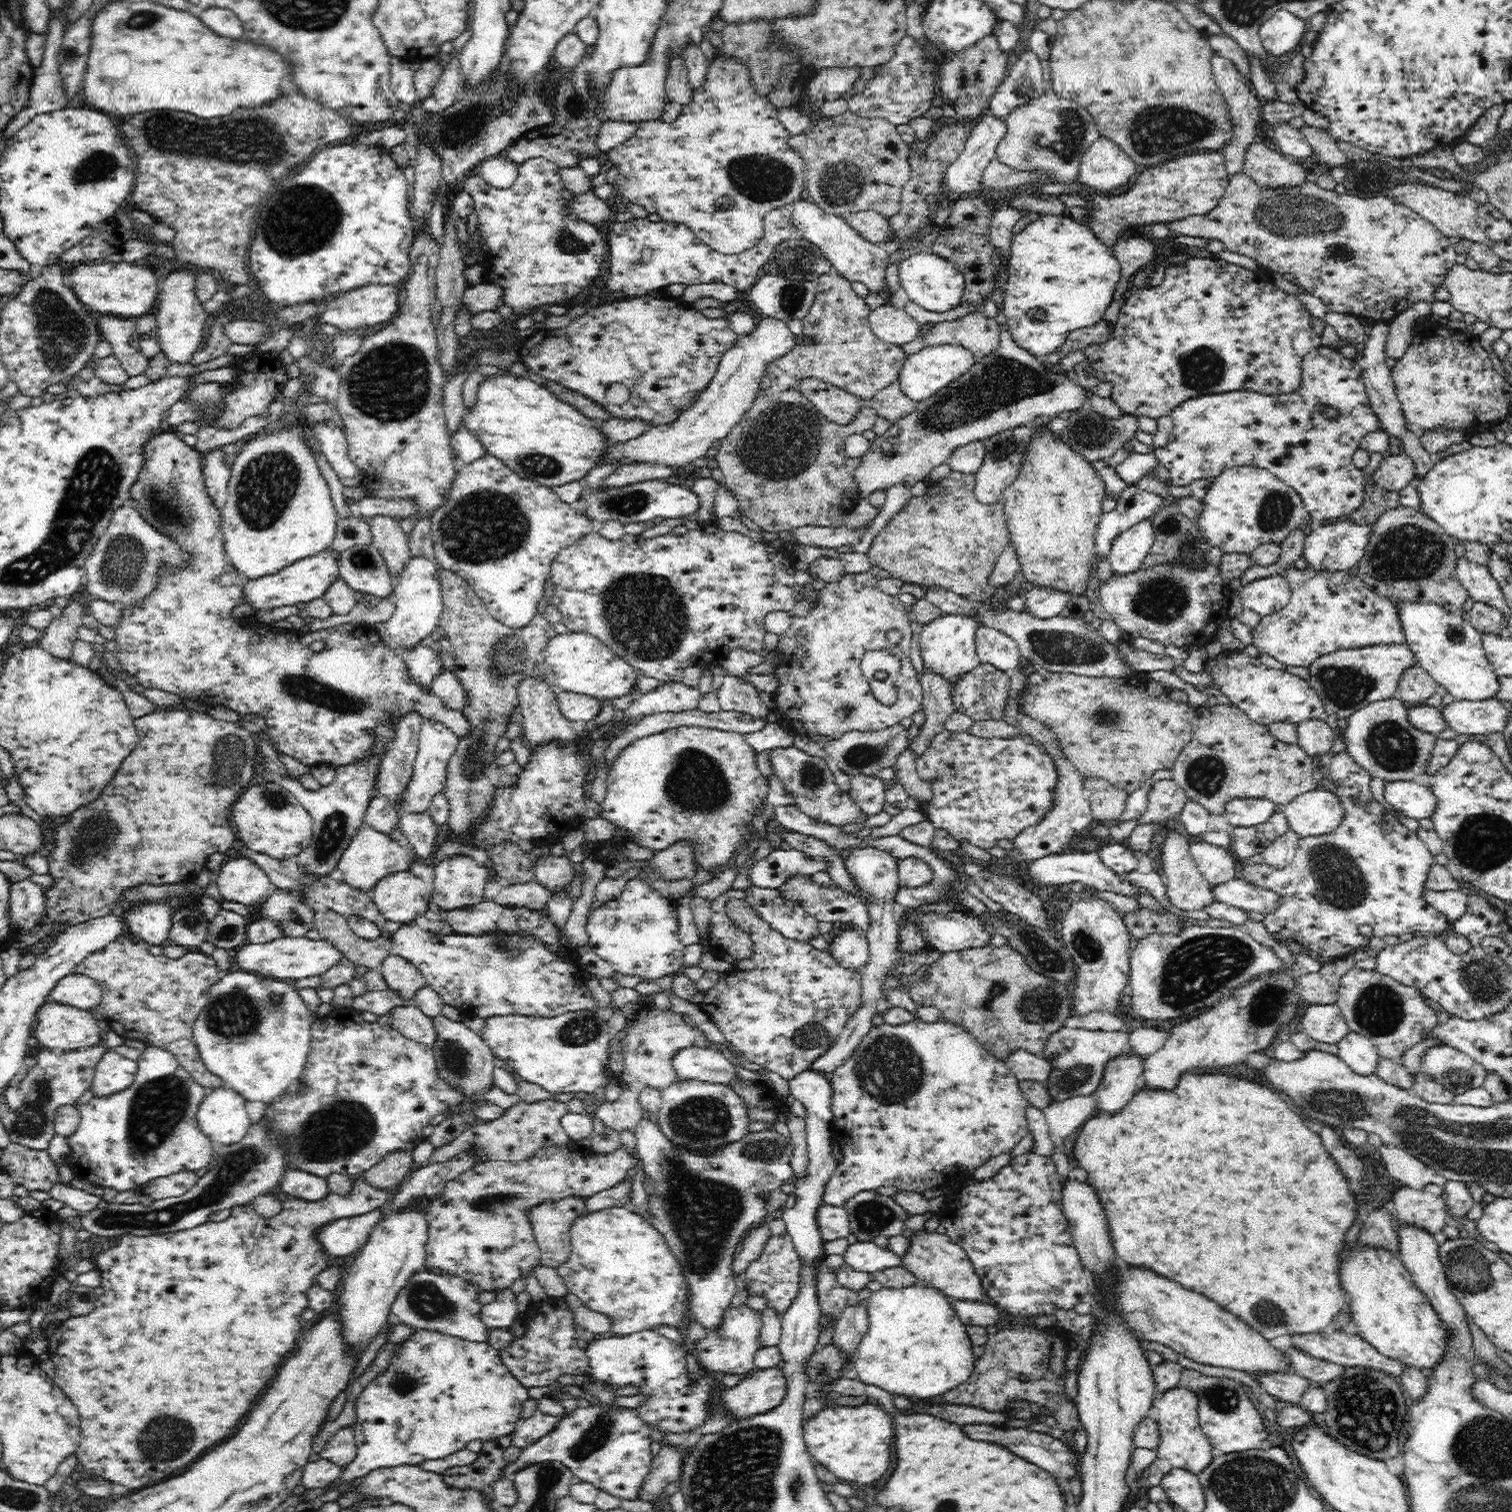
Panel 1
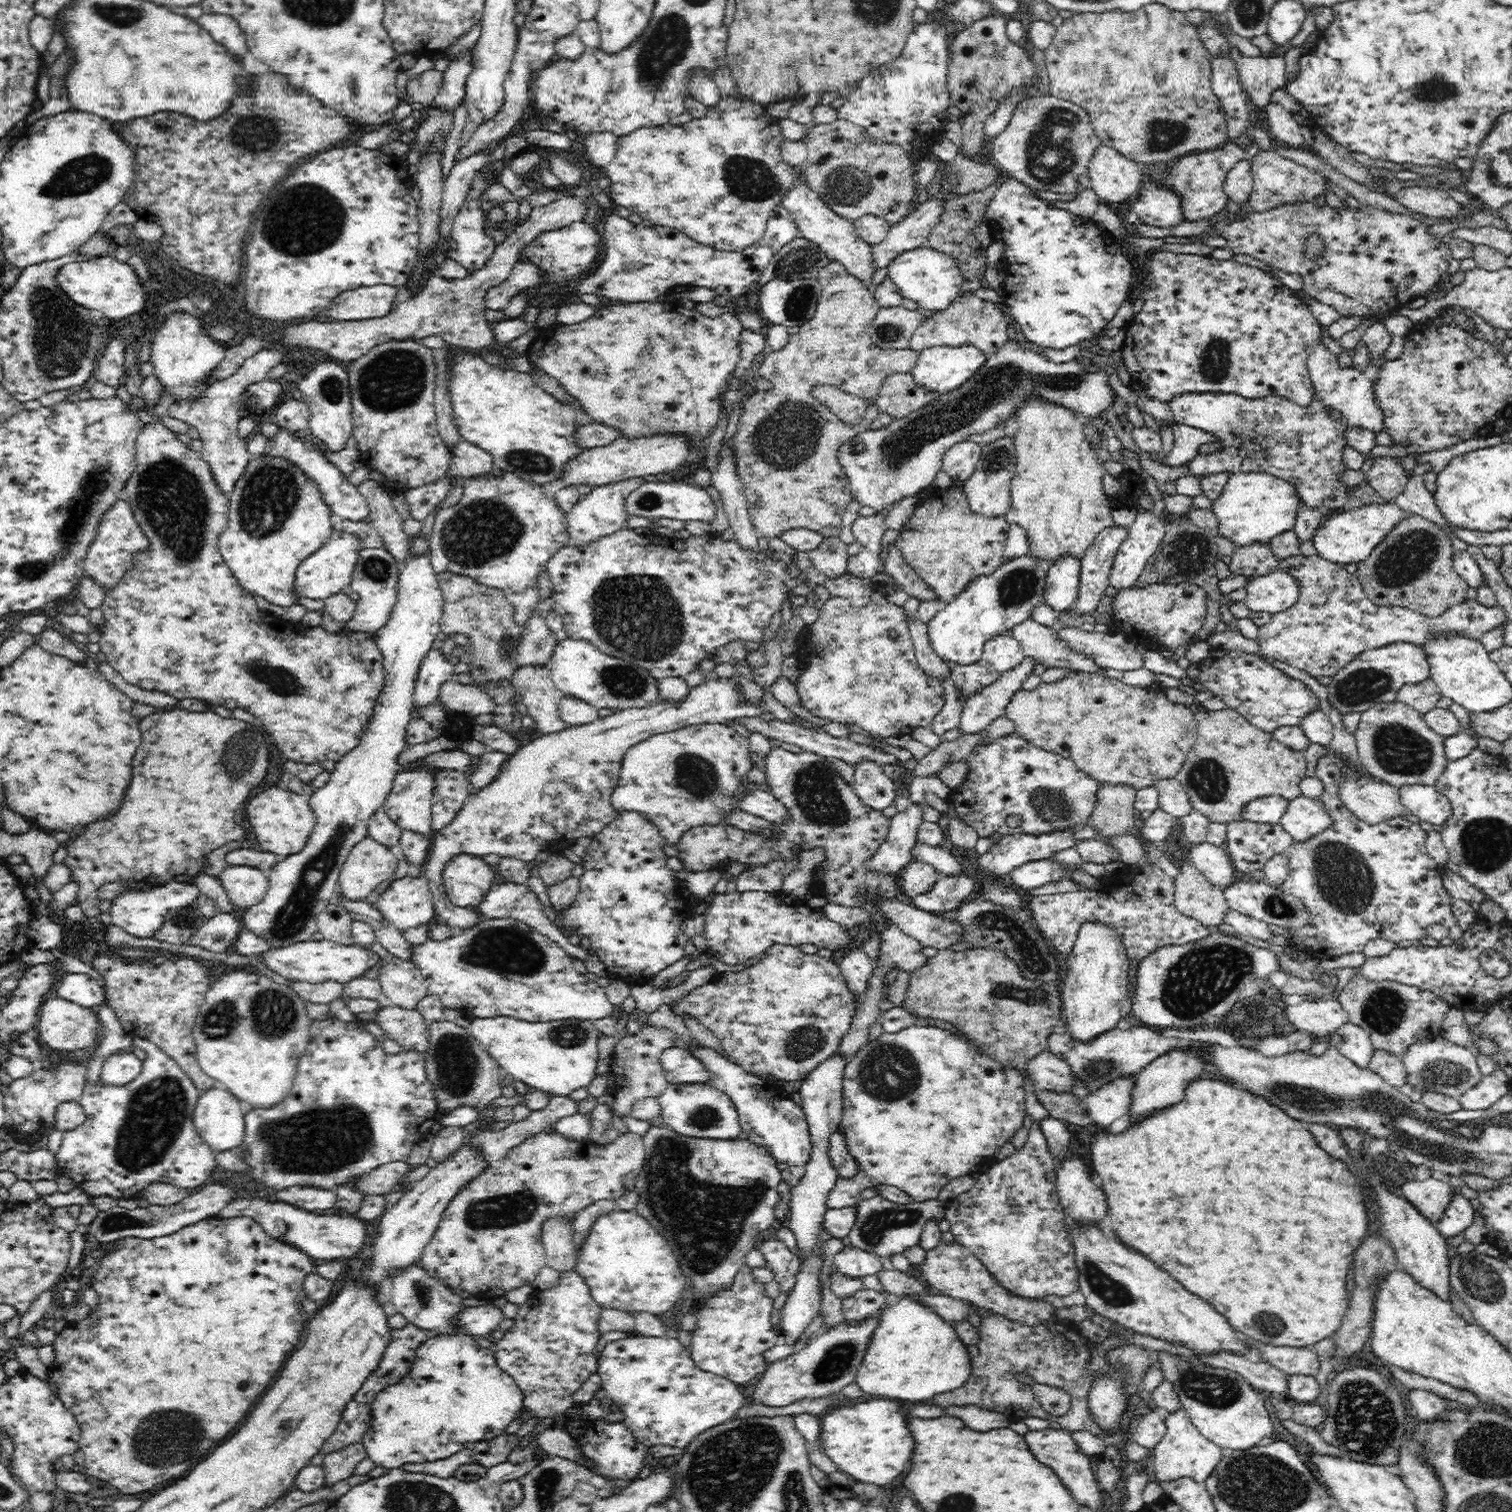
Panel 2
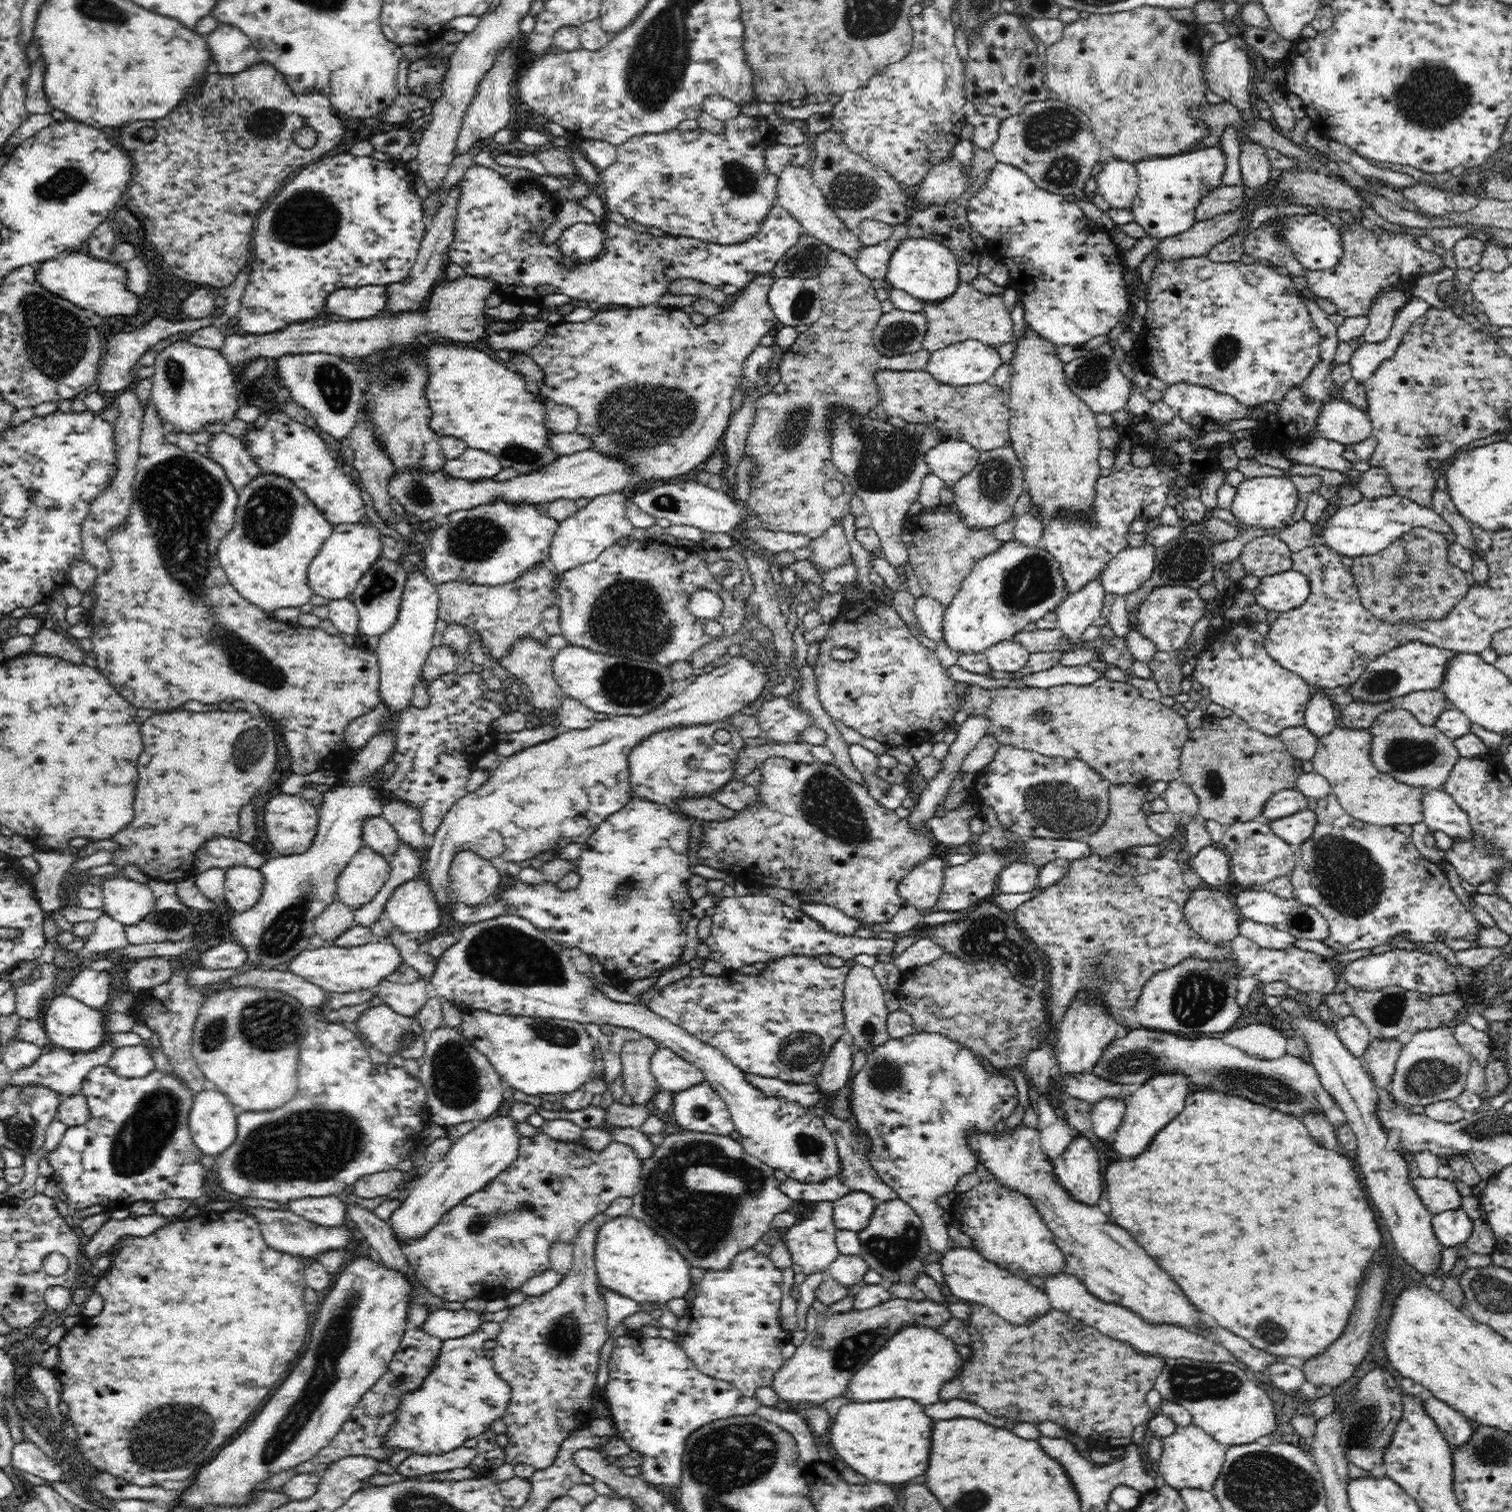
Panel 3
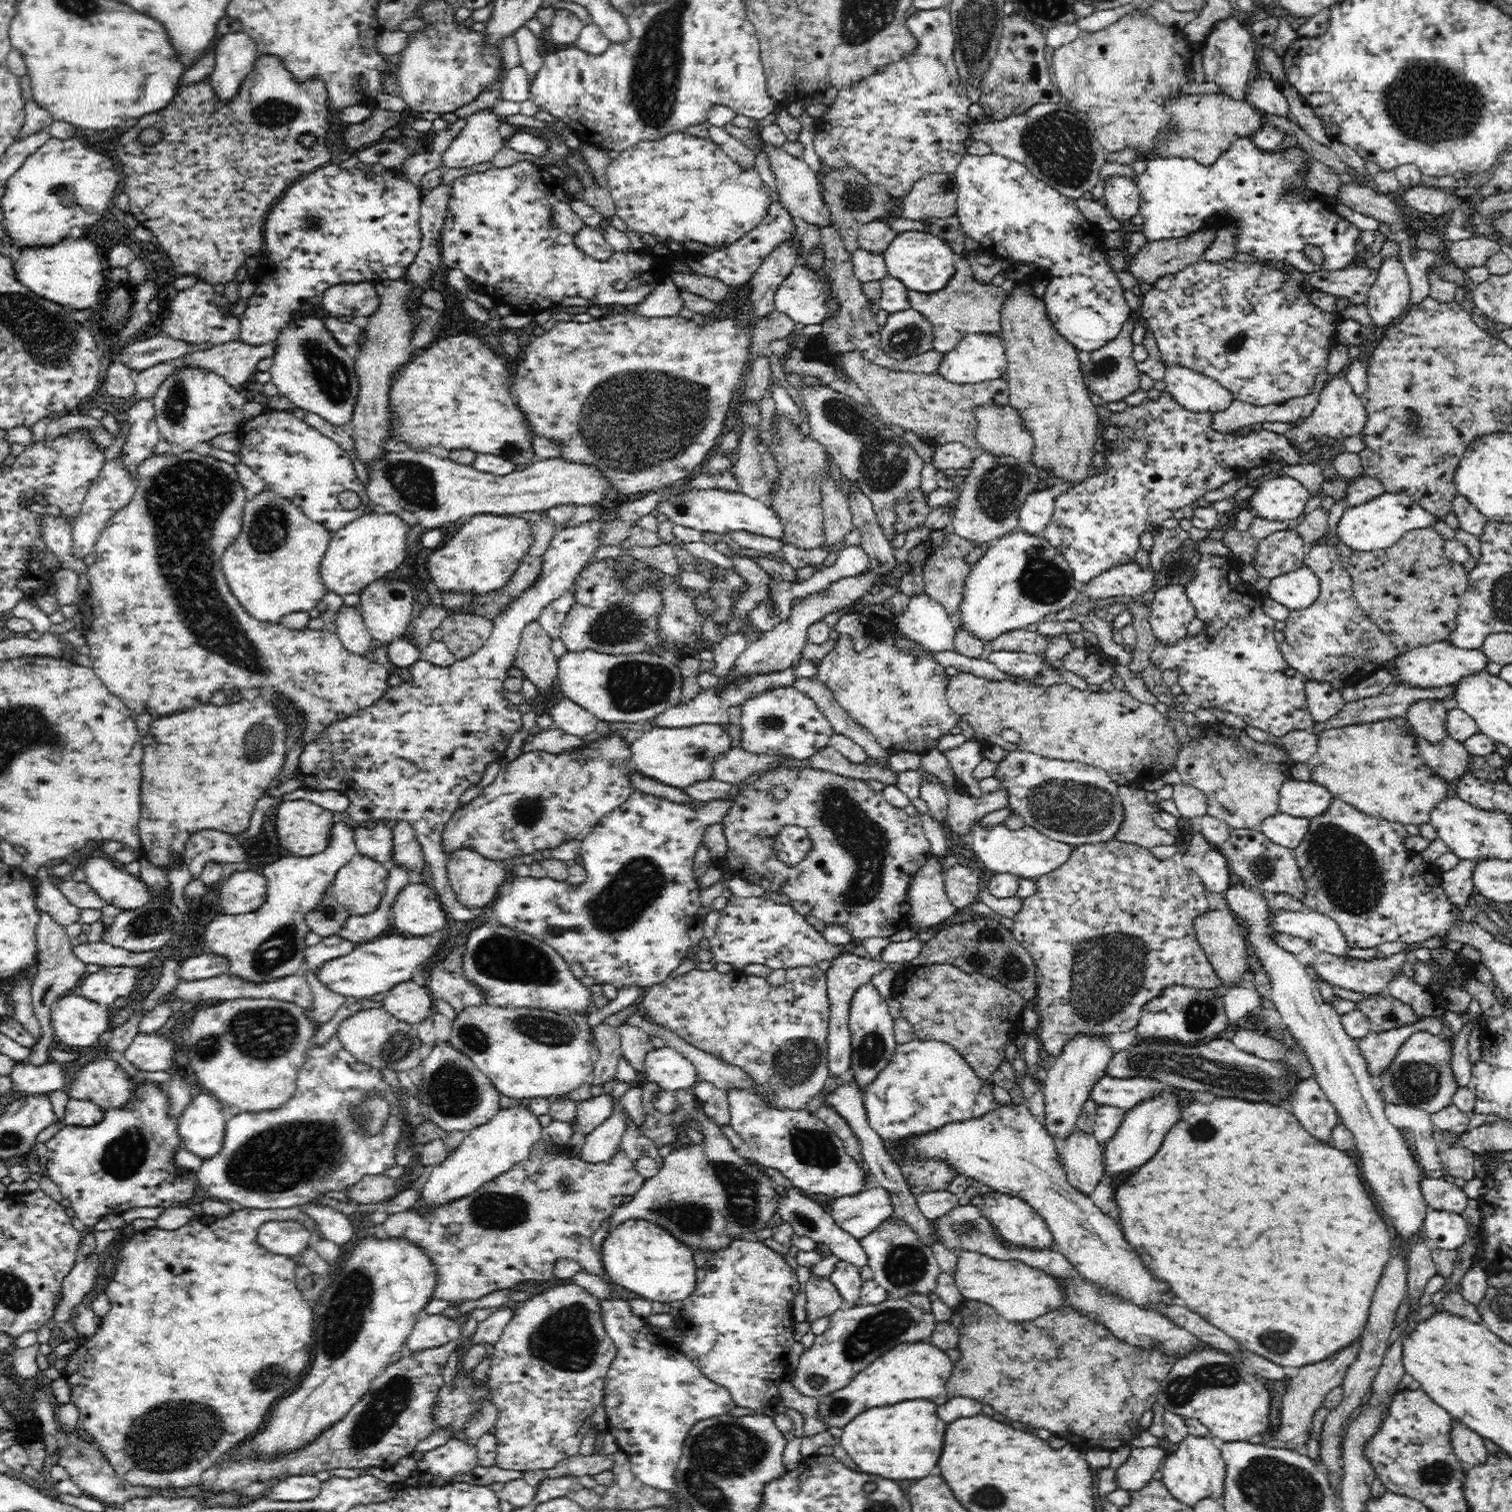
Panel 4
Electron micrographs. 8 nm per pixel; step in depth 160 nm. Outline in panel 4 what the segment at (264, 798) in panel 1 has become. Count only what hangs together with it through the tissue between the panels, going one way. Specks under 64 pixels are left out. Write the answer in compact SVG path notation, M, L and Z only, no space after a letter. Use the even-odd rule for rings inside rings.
M283 799L274 806L275 833L282 848L296 856L312 856L326 846L331 811L308 800Z

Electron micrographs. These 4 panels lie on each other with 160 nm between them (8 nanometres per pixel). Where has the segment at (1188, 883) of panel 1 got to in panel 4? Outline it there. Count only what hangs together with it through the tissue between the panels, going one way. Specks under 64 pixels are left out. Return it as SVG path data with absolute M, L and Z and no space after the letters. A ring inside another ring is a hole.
M1218 905L1213 910L1206 908L1198 912L1192 920L1192 927L1200 946L1209 957L1215 971L1221 976L1223 985L1240 981L1247 975L1246 940L1242 934L1244 925L1230 908L1227 910L1227 905Z

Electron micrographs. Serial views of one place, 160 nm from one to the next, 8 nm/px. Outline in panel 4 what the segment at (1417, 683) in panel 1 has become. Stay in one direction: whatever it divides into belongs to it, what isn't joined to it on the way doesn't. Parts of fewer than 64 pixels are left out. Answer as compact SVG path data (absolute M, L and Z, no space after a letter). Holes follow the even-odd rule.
M1423 699L1408 704L1404 720L1412 725L1420 736L1430 742L1438 742L1446 735L1447 713L1442 699Z

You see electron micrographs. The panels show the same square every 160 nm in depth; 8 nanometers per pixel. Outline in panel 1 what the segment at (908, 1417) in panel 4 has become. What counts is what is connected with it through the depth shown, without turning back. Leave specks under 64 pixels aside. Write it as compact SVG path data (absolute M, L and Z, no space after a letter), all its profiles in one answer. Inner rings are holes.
M865 1403L852 1408L839 1405L825 1407L808 1418L804 1417L802 1436L804 1447L814 1464L820 1464L842 1480L870 1484L888 1470L892 1422L890 1416L878 1406L874 1408L872 1404Z

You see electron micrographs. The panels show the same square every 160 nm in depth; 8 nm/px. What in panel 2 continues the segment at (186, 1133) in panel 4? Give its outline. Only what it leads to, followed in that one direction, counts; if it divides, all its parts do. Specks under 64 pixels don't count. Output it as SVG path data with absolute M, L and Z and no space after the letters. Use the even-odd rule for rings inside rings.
M221 1085L202 1091L193 1112L193 1123L204 1141L216 1152L240 1147L246 1142L245 1114L242 1104L240 1108L240 1099Z

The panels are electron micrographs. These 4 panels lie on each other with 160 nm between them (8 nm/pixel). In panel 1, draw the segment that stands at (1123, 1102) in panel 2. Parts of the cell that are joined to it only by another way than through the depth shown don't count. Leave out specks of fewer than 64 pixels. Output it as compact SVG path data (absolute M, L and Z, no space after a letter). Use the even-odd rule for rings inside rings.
M1122 1052L1104 1064L1102 1078L1092 1094L1099 1110L1116 1112L1124 1108L1136 1090L1145 1086L1143 1062L1144 1057L1134 1052Z

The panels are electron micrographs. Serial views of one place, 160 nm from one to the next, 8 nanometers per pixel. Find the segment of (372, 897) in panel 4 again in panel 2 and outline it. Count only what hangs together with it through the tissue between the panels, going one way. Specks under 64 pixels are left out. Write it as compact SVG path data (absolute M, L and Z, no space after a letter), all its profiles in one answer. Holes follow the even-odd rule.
M367 835L348 852L340 868L338 889L348 898L366 899L378 884L392 878L398 868L399 858L397 849Z

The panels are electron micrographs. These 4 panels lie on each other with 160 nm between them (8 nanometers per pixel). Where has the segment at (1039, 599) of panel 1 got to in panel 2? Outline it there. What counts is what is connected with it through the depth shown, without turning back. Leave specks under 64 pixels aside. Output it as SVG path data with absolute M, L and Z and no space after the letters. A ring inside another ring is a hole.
M1066 557L1054 563L1042 580L1044 594L1039 604L1044 604L1056 612L1071 609L1078 600L1079 570L1080 565L1076 559Z

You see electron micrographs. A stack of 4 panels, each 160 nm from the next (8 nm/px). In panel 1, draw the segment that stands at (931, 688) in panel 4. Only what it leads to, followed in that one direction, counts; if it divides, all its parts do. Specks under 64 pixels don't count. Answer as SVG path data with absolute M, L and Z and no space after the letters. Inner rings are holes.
M870 571L860 572L858 574L854 573L845 573L845 575L838 580L838 582L826 583L823 589L818 591L816 596L816 606L806 616L791 616L791 624L790 628L786 630L786 632L778 635L778 643L776 648L776 653L778 653L778 666L777 671L775 671L772 676L777 680L777 690L774 694L772 694L772 701L774 707L771 707L770 712L774 714L774 716L778 716L778 723L783 727L787 727L792 731L792 721L797 721L800 726L802 726L802 730L804 730L804 736L808 736L814 742L816 742L820 747L825 748L828 741L838 740L842 735L849 731L874 731L877 729L882 729L888 726L893 726L902 721L905 717L909 717L914 712L921 710L921 704L923 700L923 689L921 686L921 682L917 678L917 672L913 668L911 664L911 660L909 659L909 651L911 649L910 642L912 642L912 628L910 627L912 618L911 615L906 612L904 609L905 604L898 599L898 596L890 596L885 592L880 590L880 587L877 585L878 579L876 576L872 575ZM890 630L896 630L896 632L900 632L900 636L902 639L898 644L892 644L890 640L888 640L888 632ZM877 649L885 649L894 656L898 656L900 661L902 662L902 670L900 670L900 674L898 678L896 678L896 690L898 692L898 701L894 703L892 706L886 706L885 704L880 703L875 699L873 693L871 692L870 684L868 680L864 678L862 675L862 658L867 651L877 650Z

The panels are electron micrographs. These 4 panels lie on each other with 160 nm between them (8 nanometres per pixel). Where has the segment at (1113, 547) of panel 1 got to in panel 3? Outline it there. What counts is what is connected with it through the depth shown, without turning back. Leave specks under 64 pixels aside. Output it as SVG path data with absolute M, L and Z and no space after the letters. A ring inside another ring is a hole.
M1144 531L1144 542L1140 546L1126 546L1112 556L1102 569L1101 581L1107 592L1116 595L1126 595L1134 590L1138 590L1141 584L1150 576L1154 568L1154 558L1156 558L1156 546L1152 542L1152 534Z

